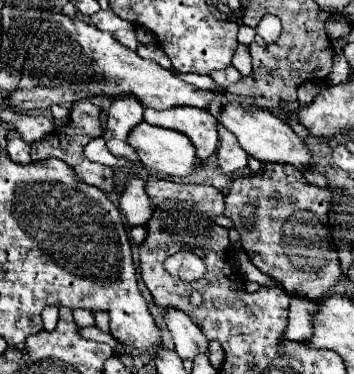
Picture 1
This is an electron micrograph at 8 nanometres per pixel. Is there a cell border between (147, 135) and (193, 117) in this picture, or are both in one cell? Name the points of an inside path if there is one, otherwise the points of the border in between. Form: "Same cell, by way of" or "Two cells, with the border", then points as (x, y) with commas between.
Two cells, with the border (143, 121), (160, 128), (169, 128), (170, 130), (185, 134), (192, 141), (193, 147), (196, 147), (200, 160), (203, 161)

